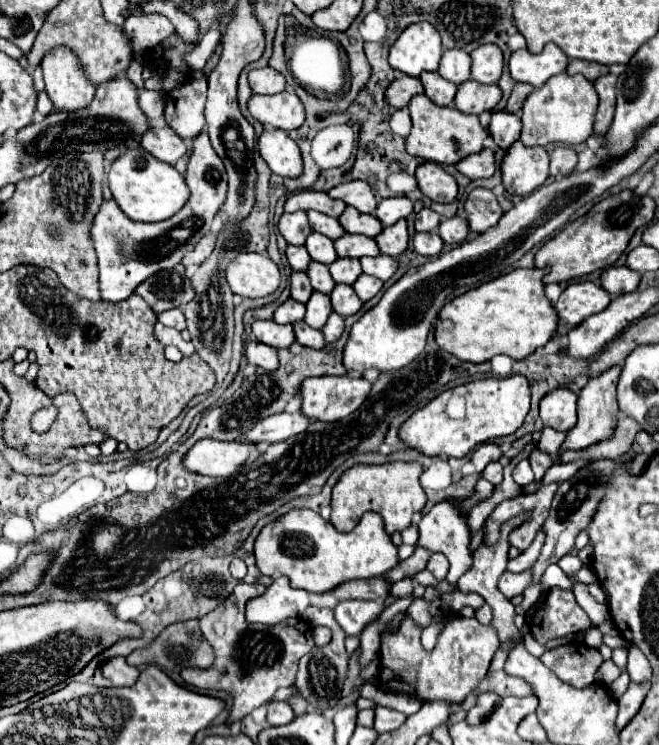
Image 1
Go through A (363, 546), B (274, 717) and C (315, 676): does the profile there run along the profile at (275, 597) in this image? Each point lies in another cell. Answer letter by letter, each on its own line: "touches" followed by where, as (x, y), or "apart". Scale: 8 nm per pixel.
A: touches (290, 583)
B: apart
C: touches (304, 610)

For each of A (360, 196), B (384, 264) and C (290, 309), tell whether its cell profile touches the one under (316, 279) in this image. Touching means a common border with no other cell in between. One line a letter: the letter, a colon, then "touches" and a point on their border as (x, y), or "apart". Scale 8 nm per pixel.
A: apart
B: apart
C: apart

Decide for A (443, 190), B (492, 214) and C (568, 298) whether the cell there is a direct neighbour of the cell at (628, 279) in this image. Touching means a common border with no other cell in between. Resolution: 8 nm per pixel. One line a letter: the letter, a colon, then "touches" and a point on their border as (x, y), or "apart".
A: apart
B: apart
C: touches (604, 289)

